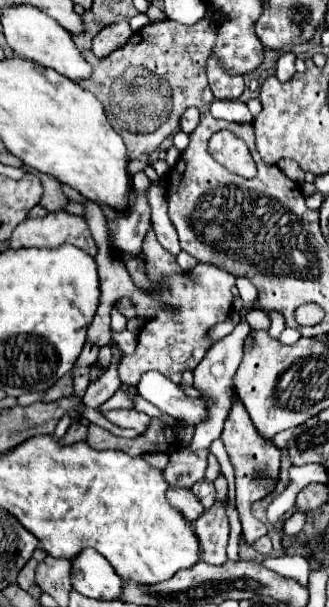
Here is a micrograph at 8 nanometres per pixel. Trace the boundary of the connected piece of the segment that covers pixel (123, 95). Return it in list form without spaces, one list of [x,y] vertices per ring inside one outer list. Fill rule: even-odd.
[[[205,18],[191,26],[164,19],[136,31],[124,47],[108,57],[96,57],[92,51],[82,53],[92,65],[92,75],[80,81],[80,85],[102,101],[110,125],[124,139],[130,161],[156,151],[170,133],[178,131],[180,117],[188,107],[200,109],[214,101],[204,65],[215,48],[216,39],[216,26]]]

